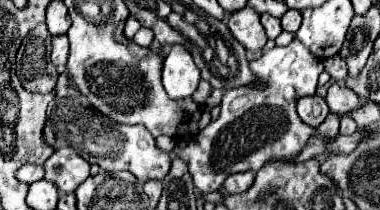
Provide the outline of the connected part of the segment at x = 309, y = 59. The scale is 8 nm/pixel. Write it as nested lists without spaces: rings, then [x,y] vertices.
[[[294,38],[288,46],[274,46],[262,54],[262,58],[250,62],[250,68],[268,86],[264,90],[228,90],[222,98],[222,112],[218,120],[210,122],[184,148],[174,146],[172,150],[176,158],[186,160],[194,186],[204,194],[216,192],[230,174],[246,170],[258,172],[270,158],[294,158],[314,134],[314,128],[306,126],[298,118],[296,102],[298,98],[316,92],[318,76],[324,70],[322,62]]]

